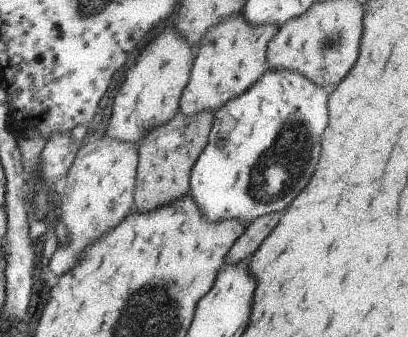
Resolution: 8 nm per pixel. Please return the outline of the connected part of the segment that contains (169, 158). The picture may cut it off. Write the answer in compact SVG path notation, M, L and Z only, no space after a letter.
M177 110L177 114L166 125L143 137L136 146L137 170L133 189L133 210L136 213L148 213L173 204L188 193L192 166L207 144L212 122L212 111L186 117Z

